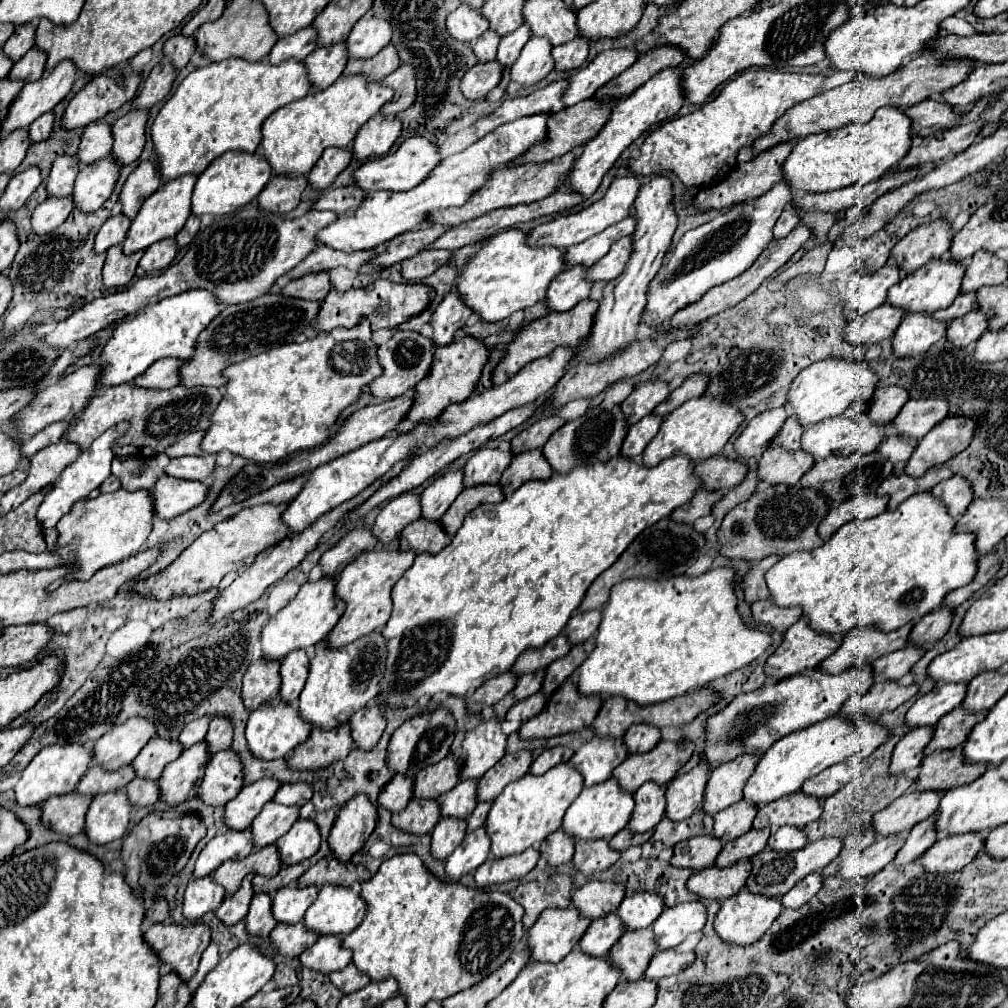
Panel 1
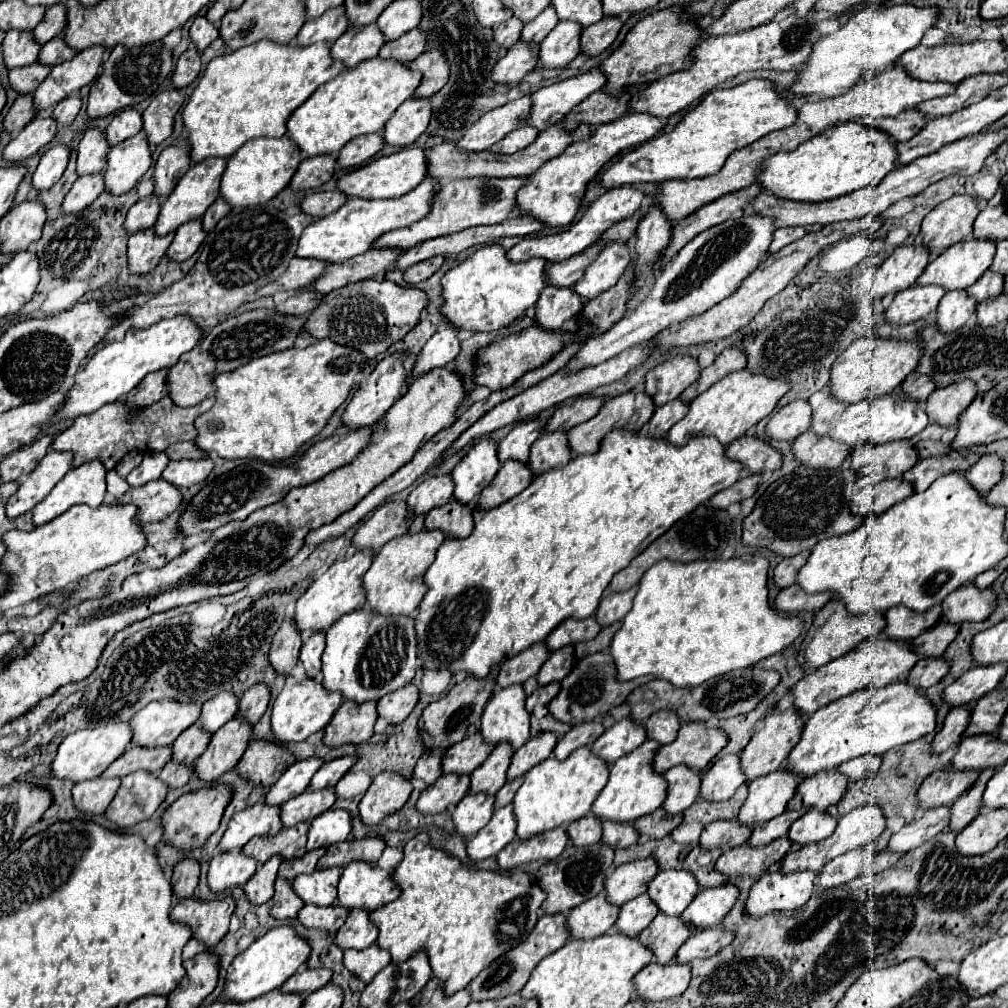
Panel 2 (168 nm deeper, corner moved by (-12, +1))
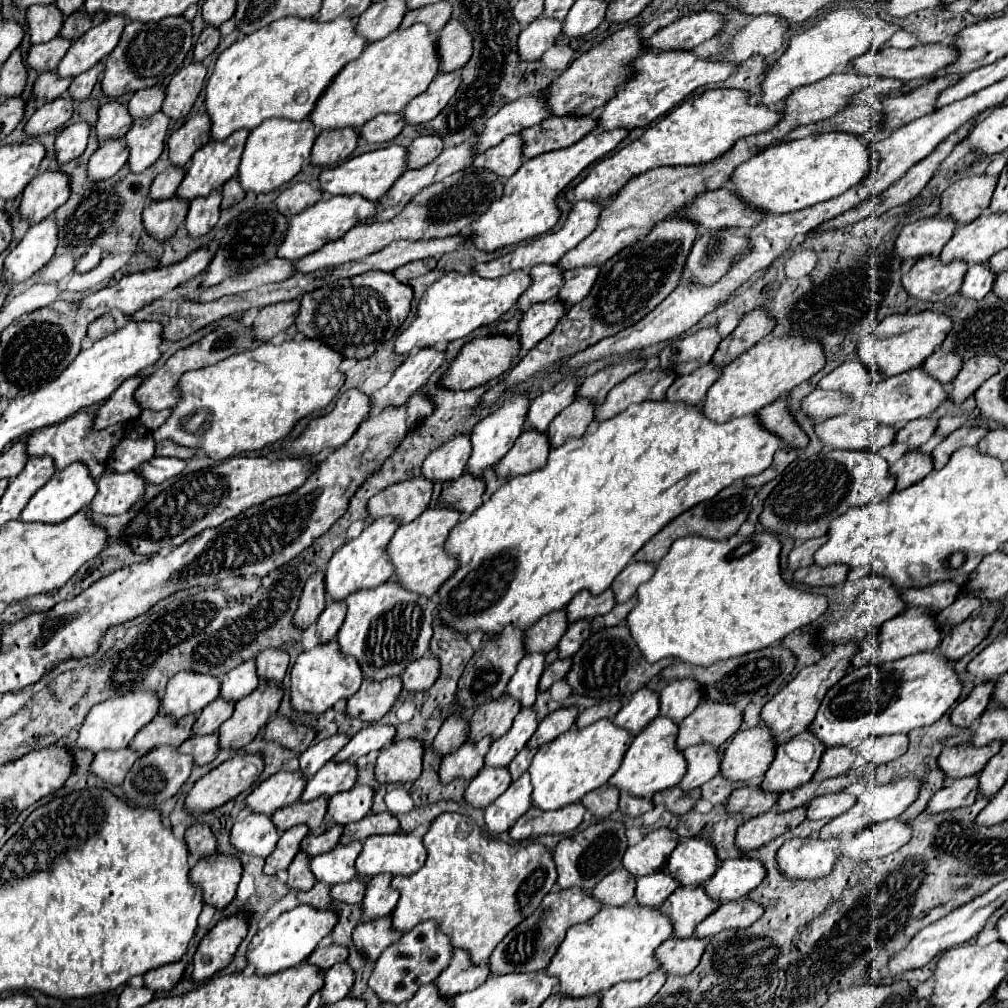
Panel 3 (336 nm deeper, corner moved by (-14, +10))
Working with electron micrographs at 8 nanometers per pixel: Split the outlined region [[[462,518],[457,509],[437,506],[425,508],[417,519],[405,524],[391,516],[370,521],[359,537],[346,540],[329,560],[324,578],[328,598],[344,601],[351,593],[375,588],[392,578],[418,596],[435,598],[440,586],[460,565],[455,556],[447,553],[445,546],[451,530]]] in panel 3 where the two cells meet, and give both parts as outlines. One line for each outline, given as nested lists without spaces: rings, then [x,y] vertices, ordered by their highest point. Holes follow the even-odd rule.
[[[428,507],[417,519],[399,526],[387,546],[387,551],[394,566],[394,578],[403,584],[404,589],[418,593],[418,596],[435,598],[440,586],[455,574],[460,563],[455,556],[447,553],[445,546],[451,530],[462,518],[457,509]]]
[[[382,517],[370,521],[359,537],[346,540],[345,544],[331,557],[326,567],[324,589],[329,599],[344,601],[351,593],[359,592],[360,589],[375,588],[384,581],[394,578],[394,566],[388,556],[387,546],[401,525],[396,517]]]

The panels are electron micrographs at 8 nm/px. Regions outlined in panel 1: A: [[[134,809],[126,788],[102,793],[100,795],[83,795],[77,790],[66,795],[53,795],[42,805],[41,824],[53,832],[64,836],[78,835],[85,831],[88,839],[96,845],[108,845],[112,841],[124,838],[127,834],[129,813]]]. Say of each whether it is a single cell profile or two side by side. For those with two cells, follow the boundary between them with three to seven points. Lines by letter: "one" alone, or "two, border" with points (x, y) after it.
A: two, border (94, 796), (85, 814), (84, 830)

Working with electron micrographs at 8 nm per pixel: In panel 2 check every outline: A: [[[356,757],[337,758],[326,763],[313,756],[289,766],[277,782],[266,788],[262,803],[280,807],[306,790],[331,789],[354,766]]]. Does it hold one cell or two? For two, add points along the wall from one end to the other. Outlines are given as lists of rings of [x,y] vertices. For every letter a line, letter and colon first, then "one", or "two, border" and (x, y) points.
A: two, border (324, 763), (310, 779), (306, 789)

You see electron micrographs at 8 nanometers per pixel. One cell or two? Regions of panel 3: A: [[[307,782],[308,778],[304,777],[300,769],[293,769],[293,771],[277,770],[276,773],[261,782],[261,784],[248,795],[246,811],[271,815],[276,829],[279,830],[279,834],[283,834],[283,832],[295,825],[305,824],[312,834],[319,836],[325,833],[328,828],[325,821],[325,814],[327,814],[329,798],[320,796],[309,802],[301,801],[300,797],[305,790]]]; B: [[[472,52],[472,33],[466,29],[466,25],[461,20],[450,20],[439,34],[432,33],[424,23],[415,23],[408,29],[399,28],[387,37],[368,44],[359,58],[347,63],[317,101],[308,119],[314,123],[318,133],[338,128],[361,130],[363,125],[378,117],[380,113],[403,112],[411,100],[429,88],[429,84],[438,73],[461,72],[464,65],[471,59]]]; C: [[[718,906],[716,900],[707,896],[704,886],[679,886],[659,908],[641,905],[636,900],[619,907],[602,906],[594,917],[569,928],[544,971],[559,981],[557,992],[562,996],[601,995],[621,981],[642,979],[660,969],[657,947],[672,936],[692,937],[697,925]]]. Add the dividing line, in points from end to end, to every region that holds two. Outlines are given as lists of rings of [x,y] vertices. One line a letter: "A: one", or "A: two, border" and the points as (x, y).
A: two, border (299, 800), (297, 799), (291, 804), (278, 808), (271, 815)
B: two, border (438, 34), (436, 47), (440, 71)
C: two, border (658, 909), (670, 919), (674, 935)

